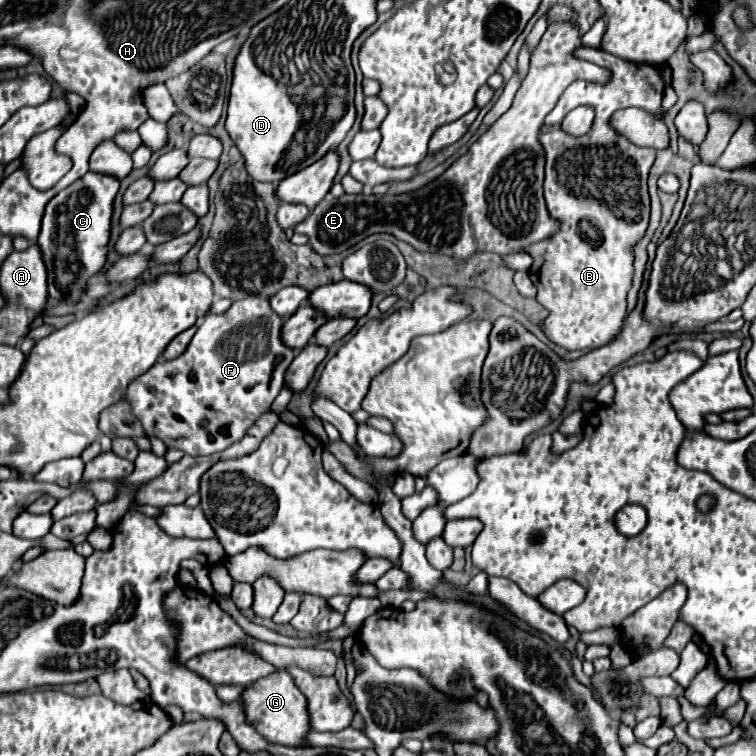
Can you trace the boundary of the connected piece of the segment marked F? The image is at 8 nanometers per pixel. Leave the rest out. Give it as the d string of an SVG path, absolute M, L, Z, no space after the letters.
M265 297L235 301L229 311L221 315L209 313L181 357L157 361L129 383L123 399L133 405L133 413L137 413L145 429L145 437L157 437L167 449L179 449L191 457L213 455L241 441L253 421L257 421L263 411L269 411L271 401L283 389L283 375L295 357L295 351L285 347L279 339L281 323L283 319L271 311L269 299Z

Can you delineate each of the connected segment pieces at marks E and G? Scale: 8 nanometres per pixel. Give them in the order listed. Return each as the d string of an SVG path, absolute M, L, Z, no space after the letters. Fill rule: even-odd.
M553 23L547 27L545 35L541 37L537 49L531 53L531 69L519 87L511 109L501 115L487 133L483 133L471 149L459 157L441 177L437 177L433 183L425 185L419 191L405 193L405 195L383 195L375 197L369 191L361 195L343 195L339 199L327 195L313 211L311 215L295 225L295 233L303 233L309 237L311 247L319 255L331 255L331 253L343 253L363 241L365 237L373 233L391 233L397 239L409 243L417 251L429 251L429 253L445 253L447 257L463 263L473 253L479 251L501 251L501 253L519 253L521 247L529 247L531 243L537 243L541 239L549 239L557 229L559 221L549 217L545 199L543 199L543 165L545 165L545 153L537 139L539 127L543 125L543 119L547 113L555 107L559 95L565 91L569 83L577 80L600 83L611 81L611 71L603 69L599 65L593 65L589 61L579 61L571 57L571 51L581 47L579 31L575 25L569 23ZM491 207L497 207L497 215L491 215Z
M275 671L269 677L261 677L261 681L255 681L253 685L245 687L245 693L239 701L243 705L246 721L253 724L265 739L271 743L283 743L291 747L305 745L303 737L309 731L307 699L297 689L297 685L293 685L293 679L287 671Z

